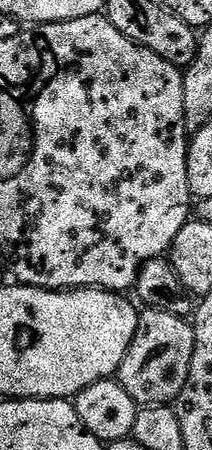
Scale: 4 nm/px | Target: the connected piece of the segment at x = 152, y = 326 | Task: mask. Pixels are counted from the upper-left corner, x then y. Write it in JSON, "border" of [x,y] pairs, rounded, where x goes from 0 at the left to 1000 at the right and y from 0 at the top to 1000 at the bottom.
{"border":[[[684,687],[660,693],[618,776],[599,776],[599,793],[580,793],[542,840],[646,898],[797,900],[863,873],[863,856],[882,856],[915,784],[920,740],[892,709]]]}

